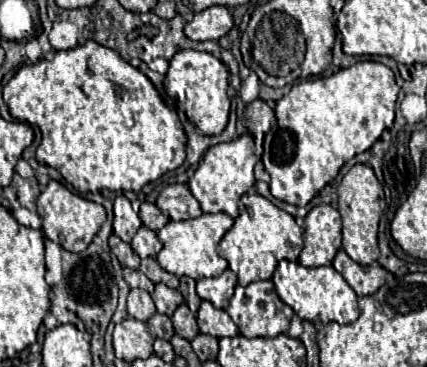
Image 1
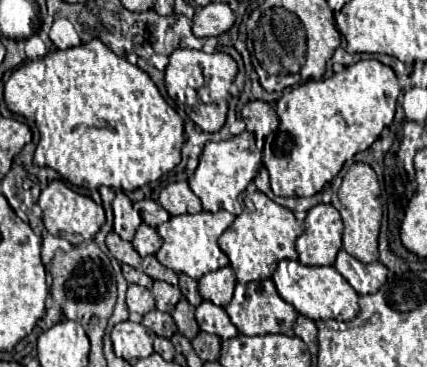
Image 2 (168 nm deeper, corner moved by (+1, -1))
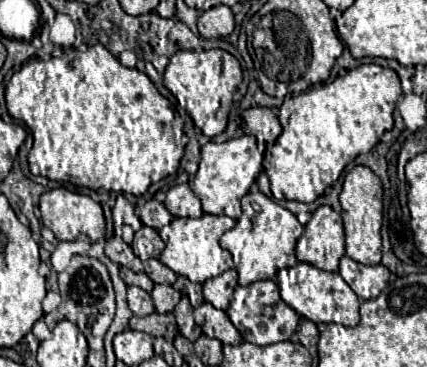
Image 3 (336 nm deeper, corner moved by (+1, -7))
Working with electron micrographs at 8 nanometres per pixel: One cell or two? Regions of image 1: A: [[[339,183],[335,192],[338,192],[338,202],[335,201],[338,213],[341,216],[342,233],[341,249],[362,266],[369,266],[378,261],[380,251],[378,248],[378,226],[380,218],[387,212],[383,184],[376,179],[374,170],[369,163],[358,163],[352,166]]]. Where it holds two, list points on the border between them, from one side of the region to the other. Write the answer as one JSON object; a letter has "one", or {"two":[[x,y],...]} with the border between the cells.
{"A":"one"}

